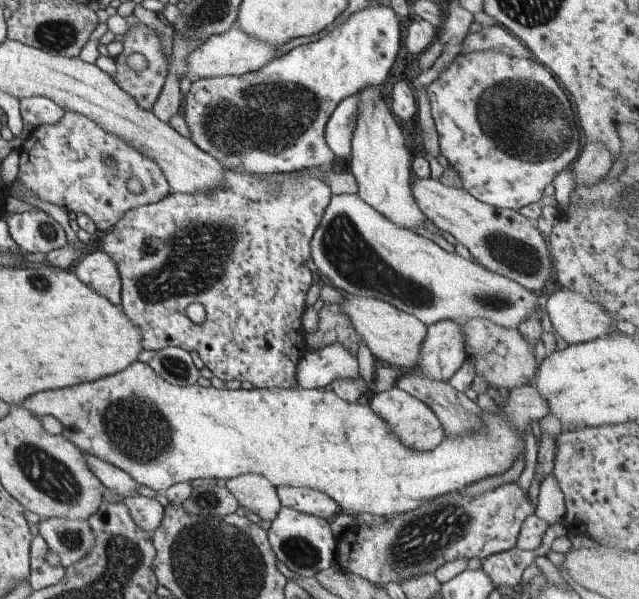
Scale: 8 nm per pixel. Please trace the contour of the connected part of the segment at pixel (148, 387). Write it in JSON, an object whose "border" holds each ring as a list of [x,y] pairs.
{"border":[[[134,361],[124,370],[114,374],[106,375],[98,380],[89,383],[78,383],[74,386],[64,387],[56,390],[42,391],[29,396],[22,404],[33,415],[38,418],[42,416],[54,416],[63,426],[62,435],[69,441],[72,441],[81,451],[92,455],[93,457],[105,460],[111,465],[117,466],[130,474],[134,480],[142,486],[153,488],[158,493],[163,493],[176,483],[190,483],[195,478],[202,478],[205,482],[214,482],[218,478],[224,480],[233,479],[240,475],[252,473],[253,475],[262,475],[267,478],[275,487],[310,487],[317,491],[326,493],[333,498],[341,512],[350,515],[359,515],[360,513],[370,513],[379,517],[391,517],[400,513],[405,513],[421,505],[421,502],[430,500],[452,491],[461,492],[474,482],[501,474],[508,470],[517,456],[522,452],[524,441],[513,425],[503,421],[495,415],[483,412],[485,418],[485,432],[474,432],[468,437],[459,437],[458,439],[444,439],[434,450],[415,451],[405,447],[391,432],[388,425],[370,408],[369,405],[349,403],[342,400],[330,388],[324,389],[298,389],[298,388],[269,388],[269,389],[216,389],[214,387],[202,387],[198,383],[192,386],[176,386],[166,382],[161,376],[158,376],[148,363]]]}

